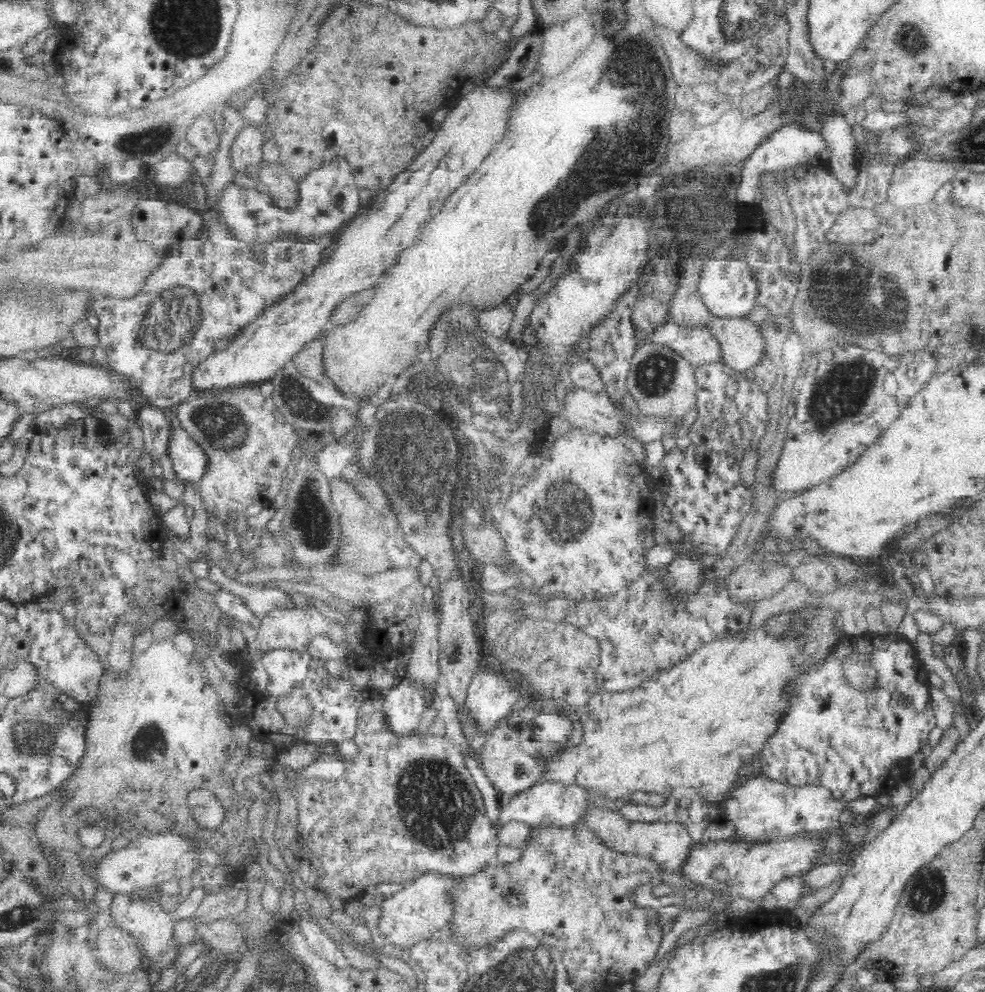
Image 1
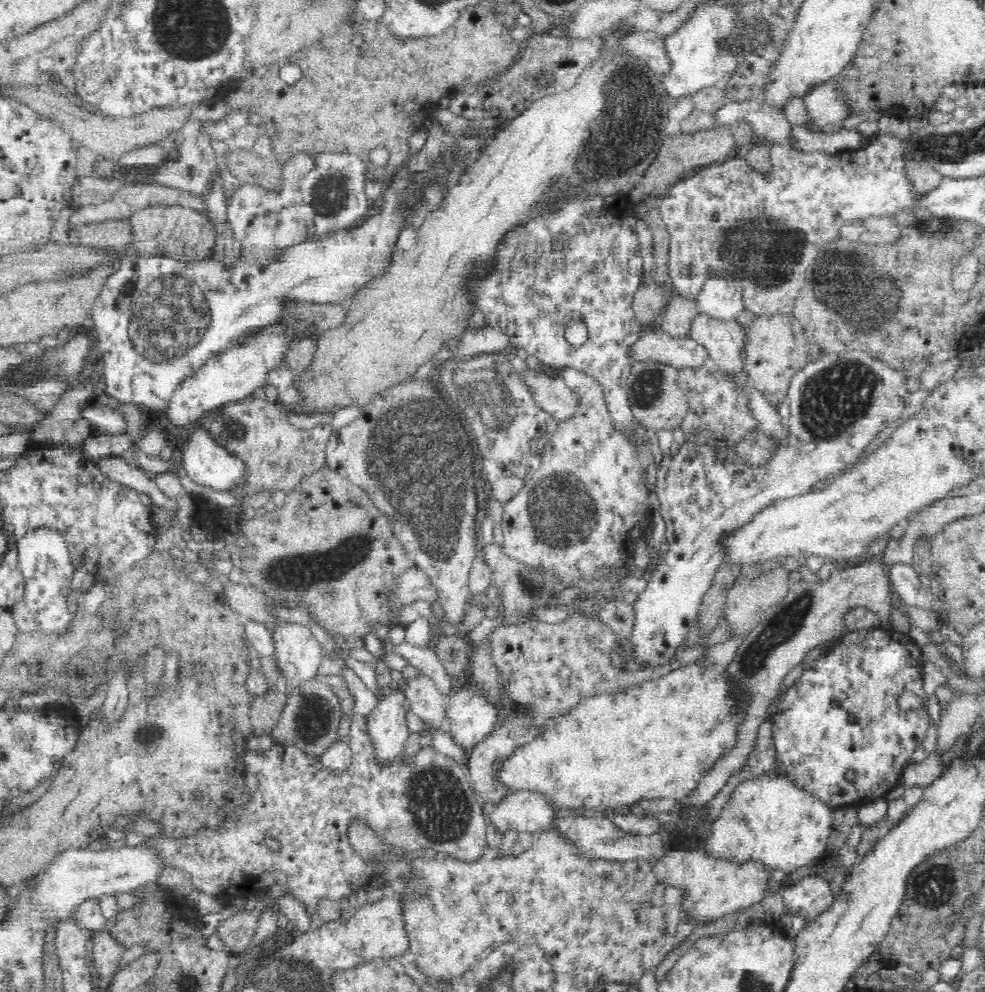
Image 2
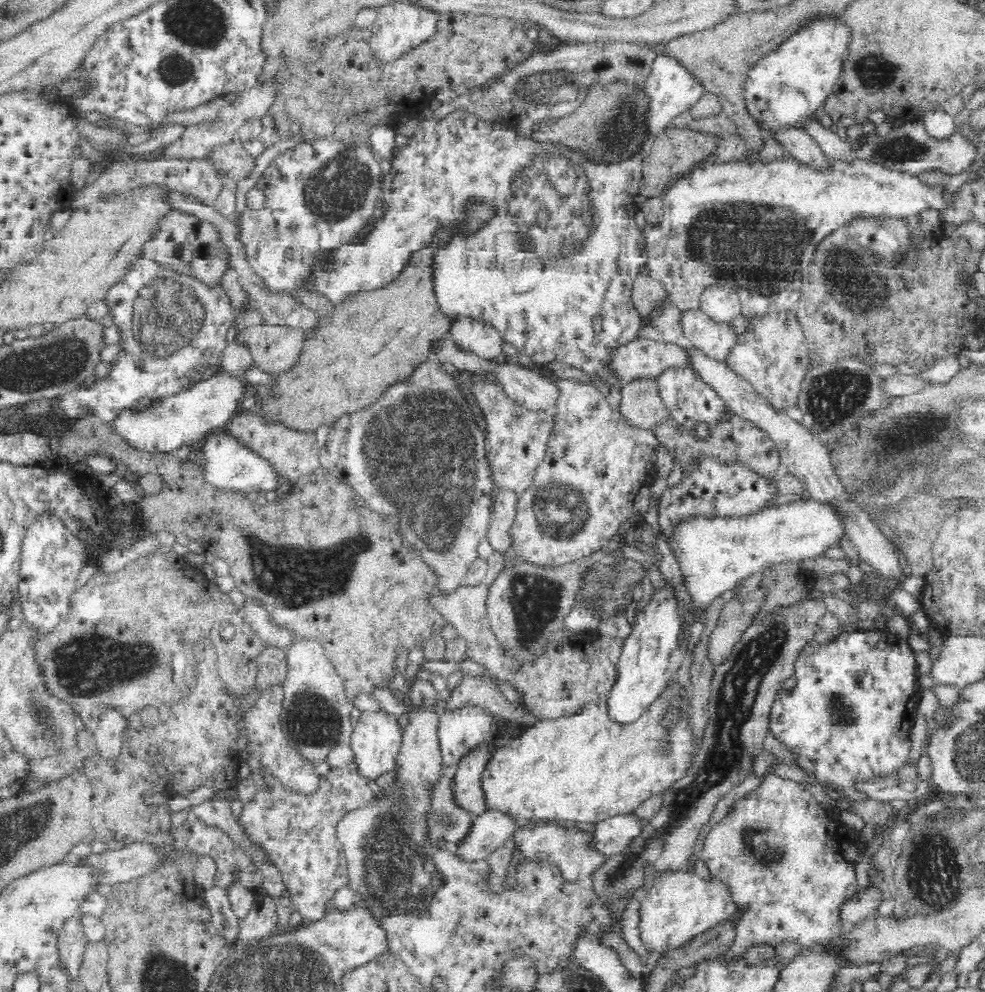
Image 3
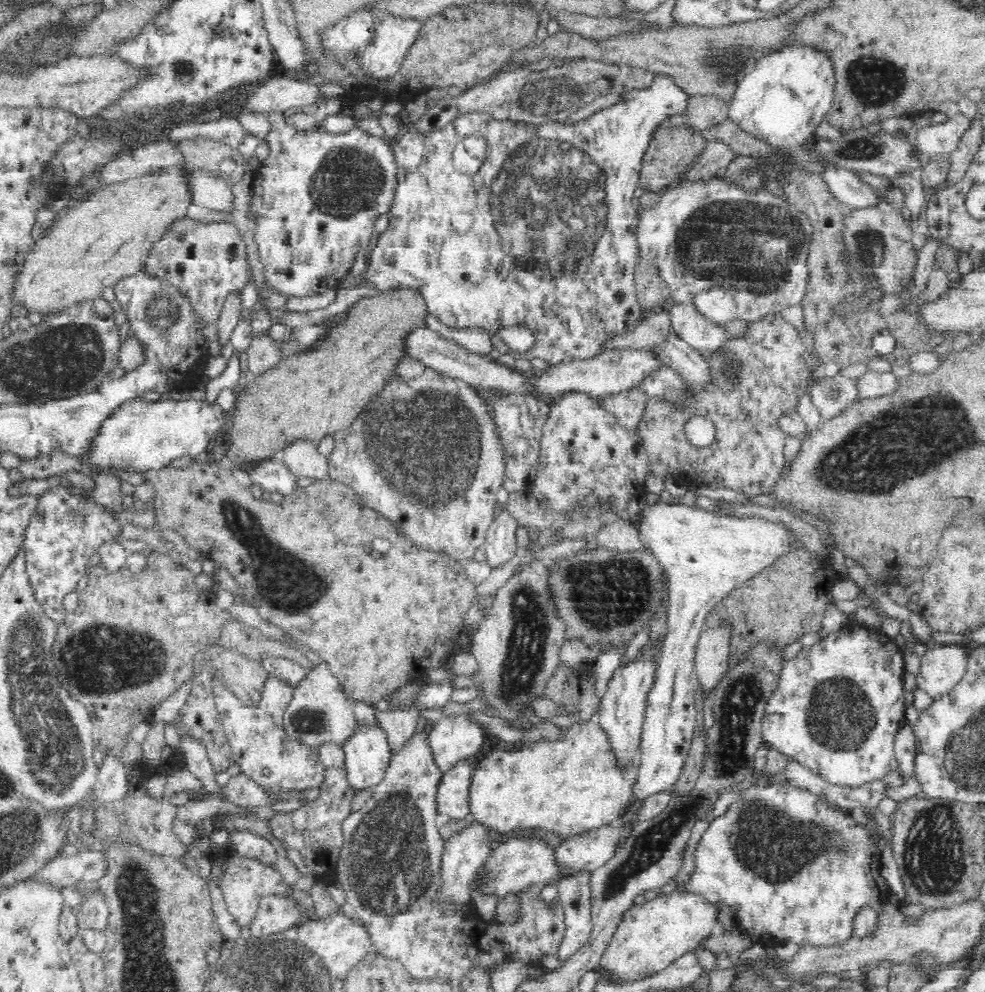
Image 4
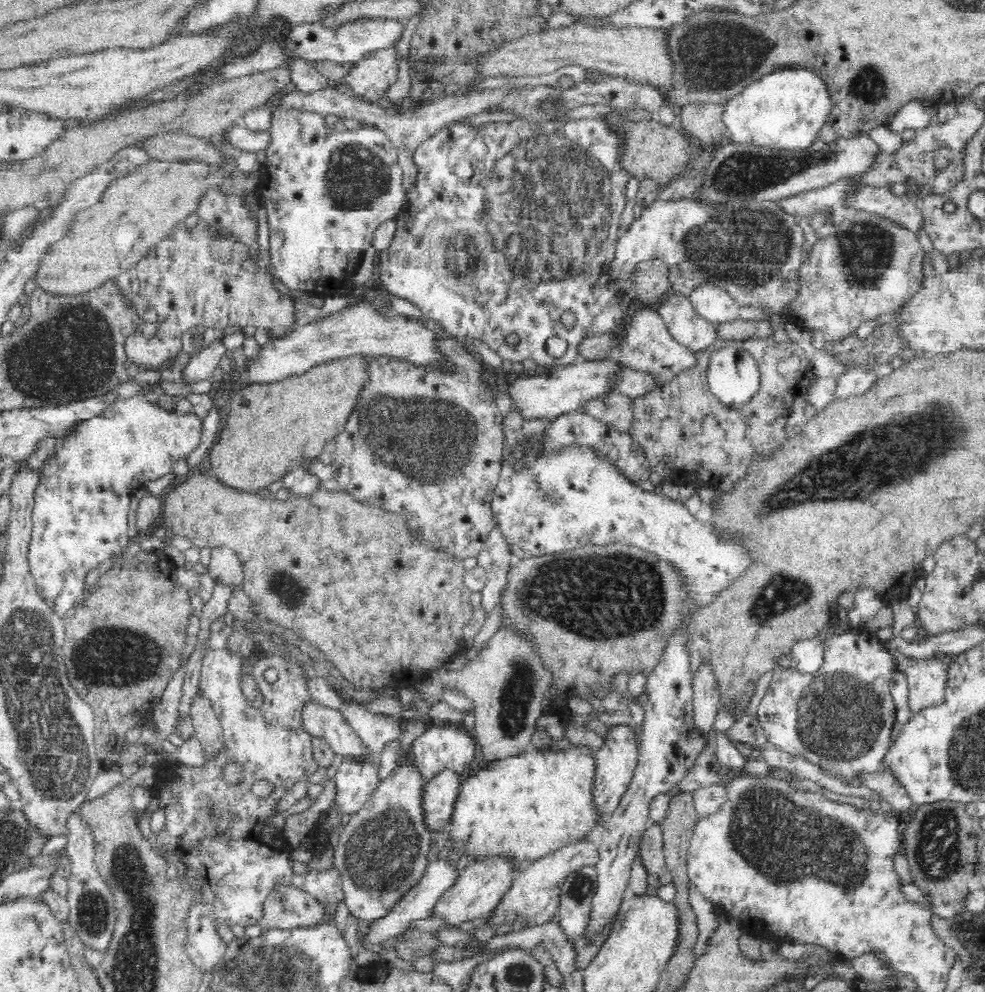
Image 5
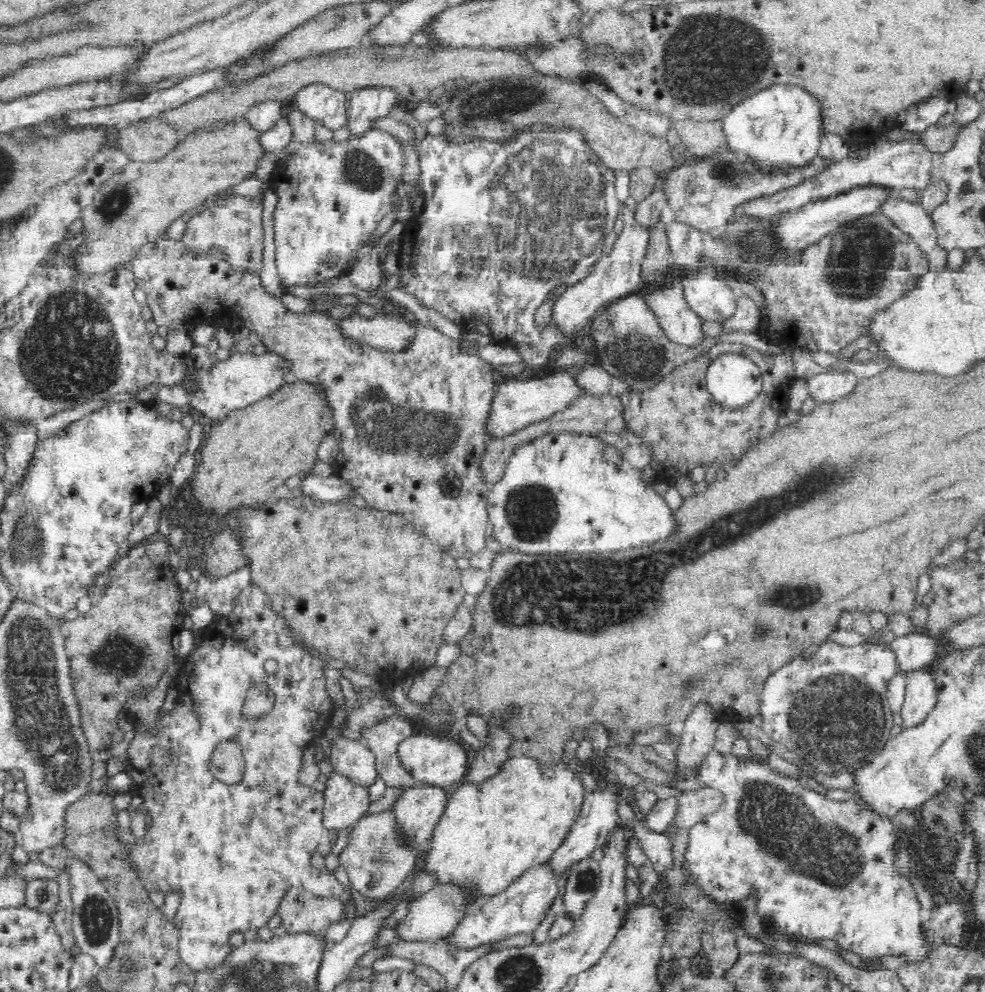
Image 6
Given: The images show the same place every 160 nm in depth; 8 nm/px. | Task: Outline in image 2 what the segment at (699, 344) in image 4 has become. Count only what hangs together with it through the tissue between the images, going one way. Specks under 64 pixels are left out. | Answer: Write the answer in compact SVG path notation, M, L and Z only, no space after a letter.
M701 313L692 322L690 338L706 347L709 357L719 368L730 371L733 376L743 373L746 364L747 332L736 320L717 320Z

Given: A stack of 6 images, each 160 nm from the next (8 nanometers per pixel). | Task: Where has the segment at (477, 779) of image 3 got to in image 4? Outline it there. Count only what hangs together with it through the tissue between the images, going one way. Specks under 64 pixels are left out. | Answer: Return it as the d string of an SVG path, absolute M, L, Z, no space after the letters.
M460 760L449 772L443 774L437 790L437 808L452 822L472 818L470 785L473 780L475 760Z

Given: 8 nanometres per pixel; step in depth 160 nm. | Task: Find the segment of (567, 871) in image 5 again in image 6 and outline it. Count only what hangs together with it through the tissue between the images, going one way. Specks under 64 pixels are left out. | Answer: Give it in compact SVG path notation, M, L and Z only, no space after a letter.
M544 863L528 868L508 888L494 896L484 898L479 907L474 906L468 916L460 920L458 928L448 936L448 939L462 947L475 947L481 944L493 943L514 934L528 934L536 930L550 912L554 900L560 896L558 888L559 876L552 863Z

